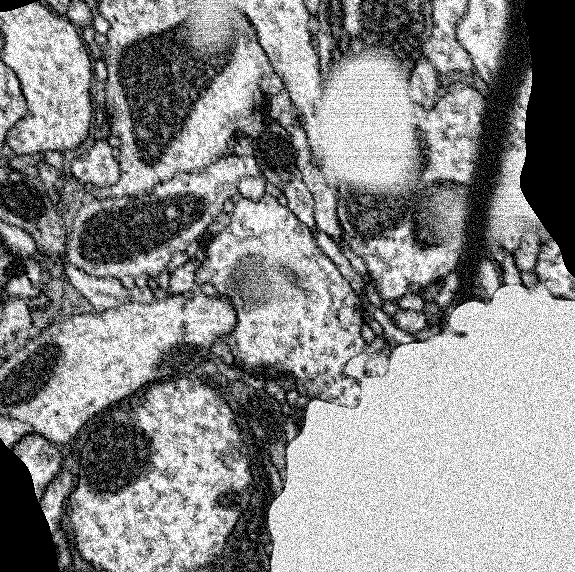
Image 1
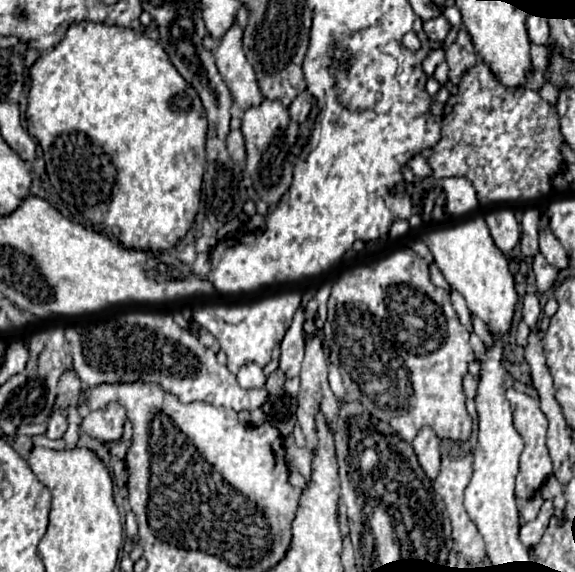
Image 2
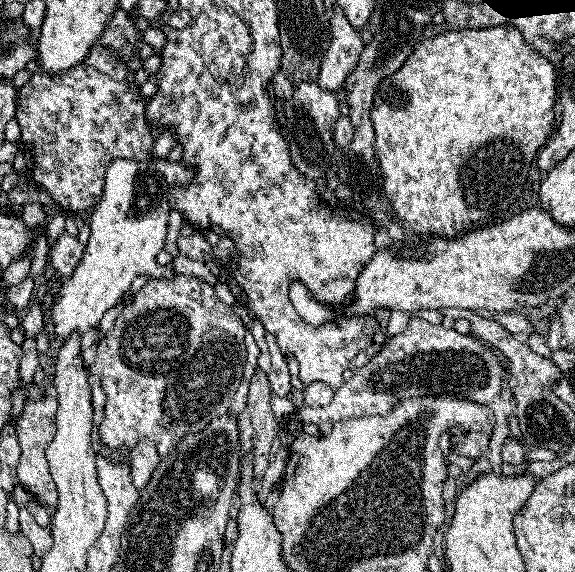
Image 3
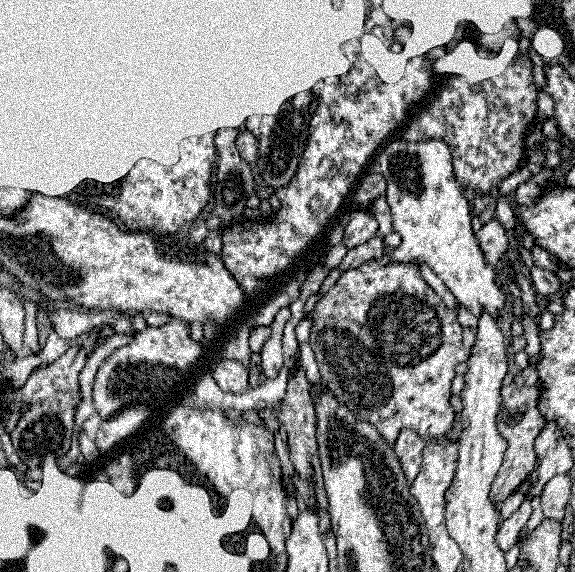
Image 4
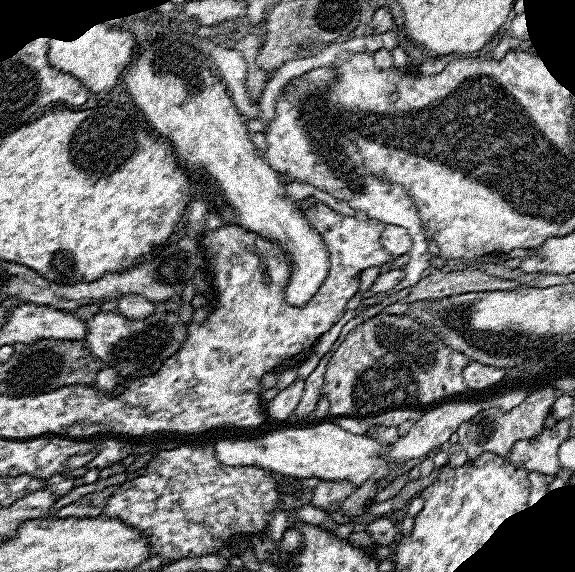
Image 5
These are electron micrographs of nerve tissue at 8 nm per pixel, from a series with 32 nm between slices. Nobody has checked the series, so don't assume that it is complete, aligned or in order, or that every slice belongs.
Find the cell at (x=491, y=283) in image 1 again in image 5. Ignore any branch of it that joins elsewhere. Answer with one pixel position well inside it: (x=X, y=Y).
(x=327, y=492)

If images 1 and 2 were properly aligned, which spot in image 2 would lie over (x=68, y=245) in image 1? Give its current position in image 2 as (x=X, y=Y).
(x=64, y=346)

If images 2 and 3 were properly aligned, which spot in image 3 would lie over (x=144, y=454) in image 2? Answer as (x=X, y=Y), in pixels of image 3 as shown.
(x=426, y=467)

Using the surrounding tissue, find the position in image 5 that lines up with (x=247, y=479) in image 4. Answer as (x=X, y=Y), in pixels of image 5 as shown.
(x=482, y=219)

